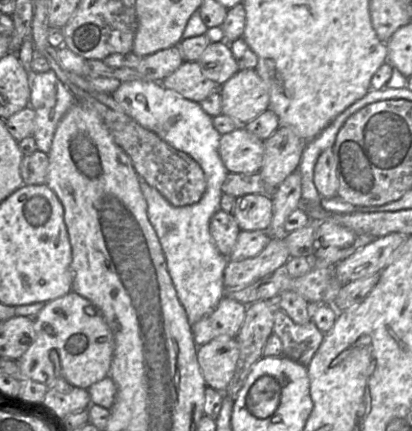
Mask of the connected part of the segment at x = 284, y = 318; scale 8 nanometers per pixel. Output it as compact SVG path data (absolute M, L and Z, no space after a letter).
M280 308L275 311L273 333L282 342L283 356L305 367L309 366L324 338L313 321L297 324Z

